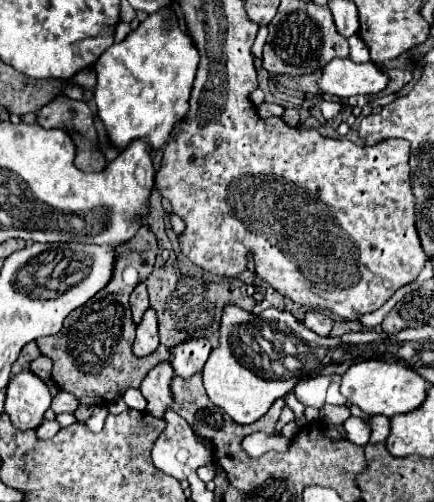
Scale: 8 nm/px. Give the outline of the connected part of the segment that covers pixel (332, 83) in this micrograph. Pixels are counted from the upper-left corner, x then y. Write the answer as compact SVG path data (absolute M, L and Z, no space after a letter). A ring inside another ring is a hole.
M350 58L332 60L318 78L318 88L324 94L350 98L358 94L372 94L384 90L388 76L372 62L354 64Z

